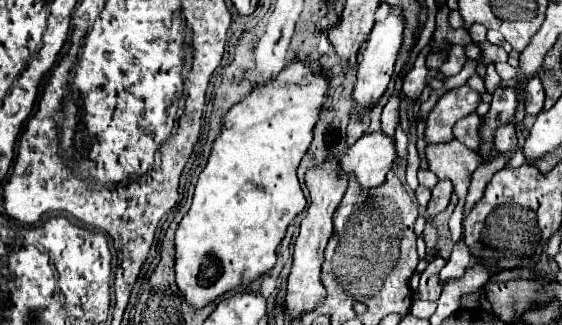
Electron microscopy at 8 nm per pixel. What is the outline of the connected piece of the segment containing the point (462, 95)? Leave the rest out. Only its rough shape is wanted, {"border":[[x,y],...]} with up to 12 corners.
{"border":[[448,90],[428,114],[426,142],[450,142],[454,122],[472,114],[480,94]]}

